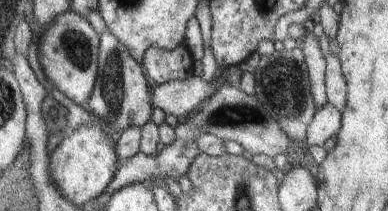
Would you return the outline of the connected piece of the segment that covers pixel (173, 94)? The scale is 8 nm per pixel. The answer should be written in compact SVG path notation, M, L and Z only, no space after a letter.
M228 68L221 71L223 76L220 74L214 81L204 81L199 76L192 76L184 81L160 84L150 94L151 106L176 117L188 116L198 109L198 105L204 99L212 97L220 87L230 86L226 71Z

